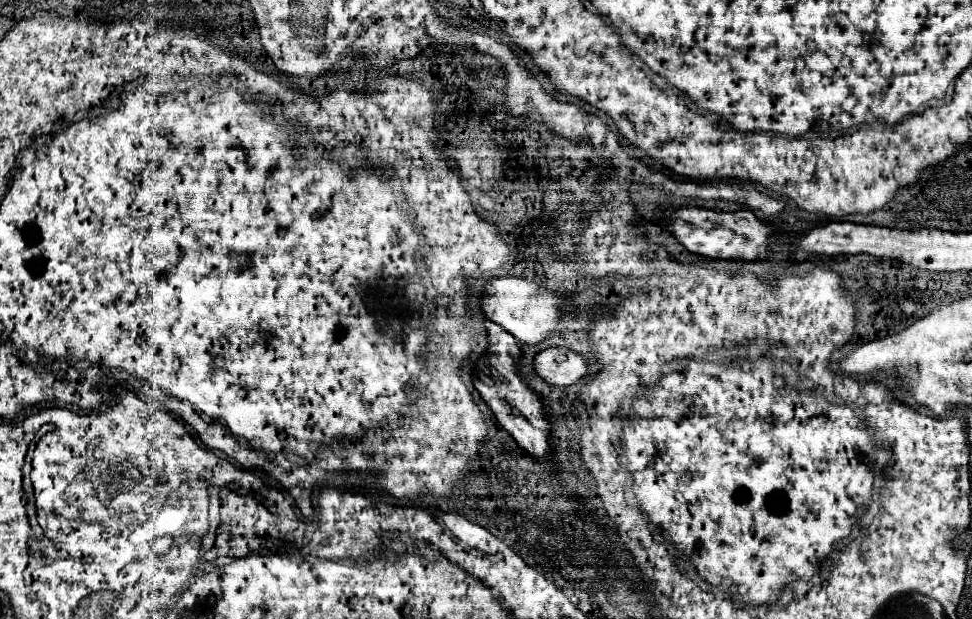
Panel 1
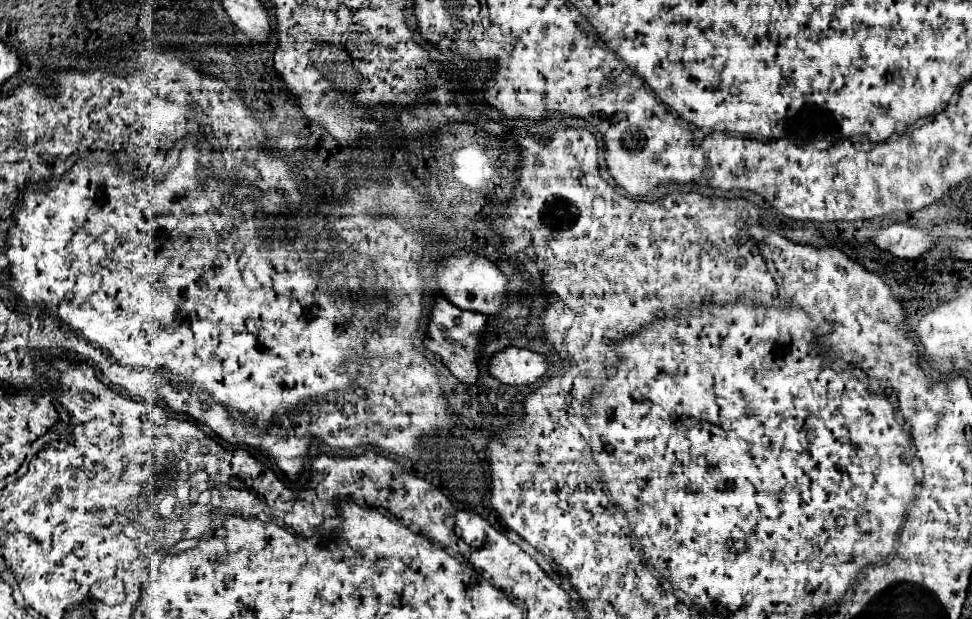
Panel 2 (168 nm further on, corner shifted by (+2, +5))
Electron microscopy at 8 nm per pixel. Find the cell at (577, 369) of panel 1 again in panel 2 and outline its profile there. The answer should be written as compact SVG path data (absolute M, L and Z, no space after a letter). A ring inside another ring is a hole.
M515 346L497 352L489 360L489 376L511 386L533 384L547 372L547 368L549 364L541 354Z

